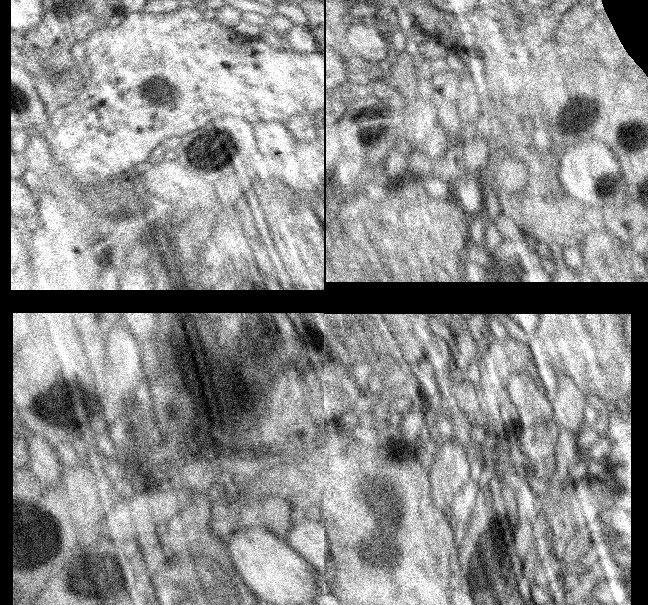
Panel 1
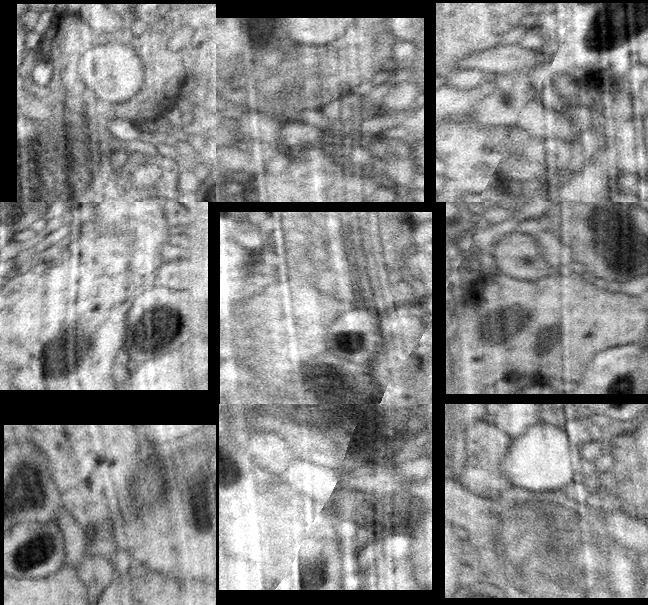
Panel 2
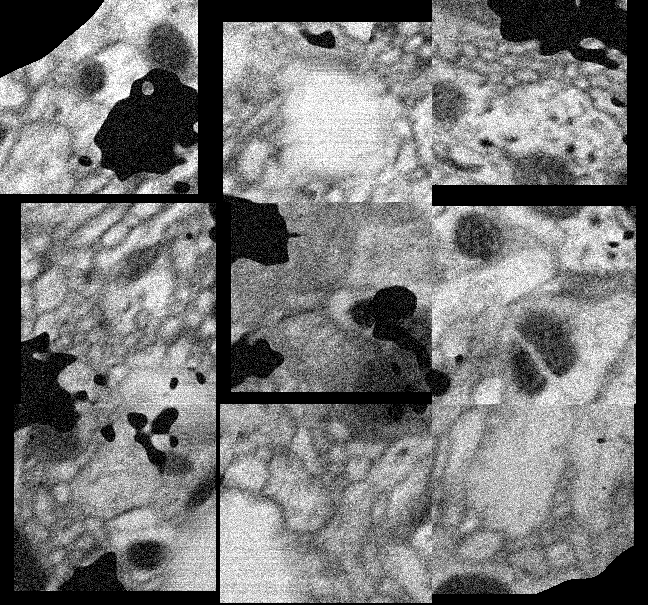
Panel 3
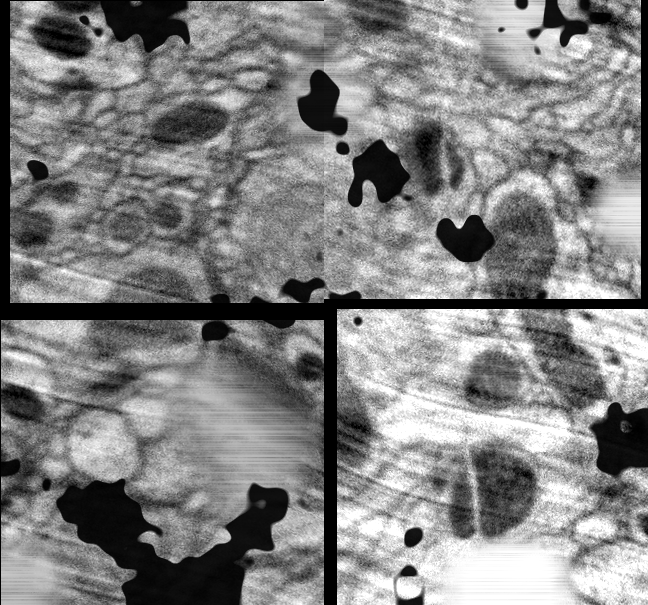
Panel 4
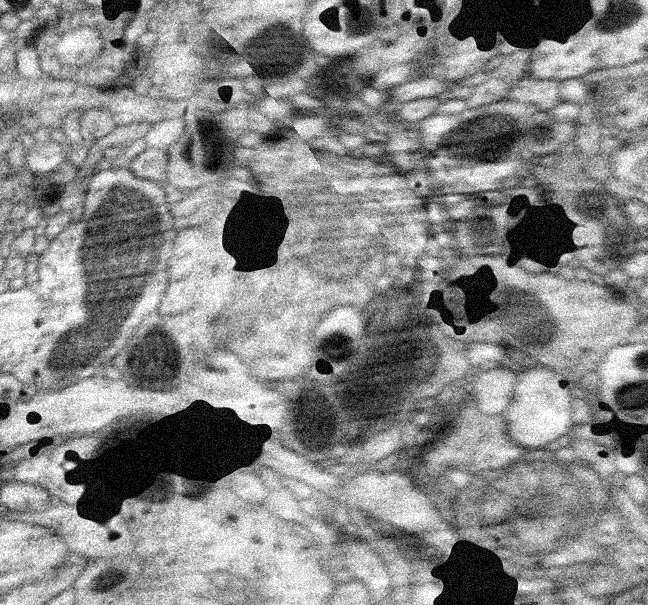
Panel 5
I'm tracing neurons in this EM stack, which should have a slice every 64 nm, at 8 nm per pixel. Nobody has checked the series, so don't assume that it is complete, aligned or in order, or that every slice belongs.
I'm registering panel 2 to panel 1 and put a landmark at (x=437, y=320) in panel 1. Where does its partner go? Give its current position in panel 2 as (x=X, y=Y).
(x=367, y=196)

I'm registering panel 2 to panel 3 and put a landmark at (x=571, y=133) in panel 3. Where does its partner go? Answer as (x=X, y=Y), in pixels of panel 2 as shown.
(x=20, y=332)

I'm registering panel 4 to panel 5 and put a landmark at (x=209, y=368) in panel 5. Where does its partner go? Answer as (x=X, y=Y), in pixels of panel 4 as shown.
(x=435, y=387)

